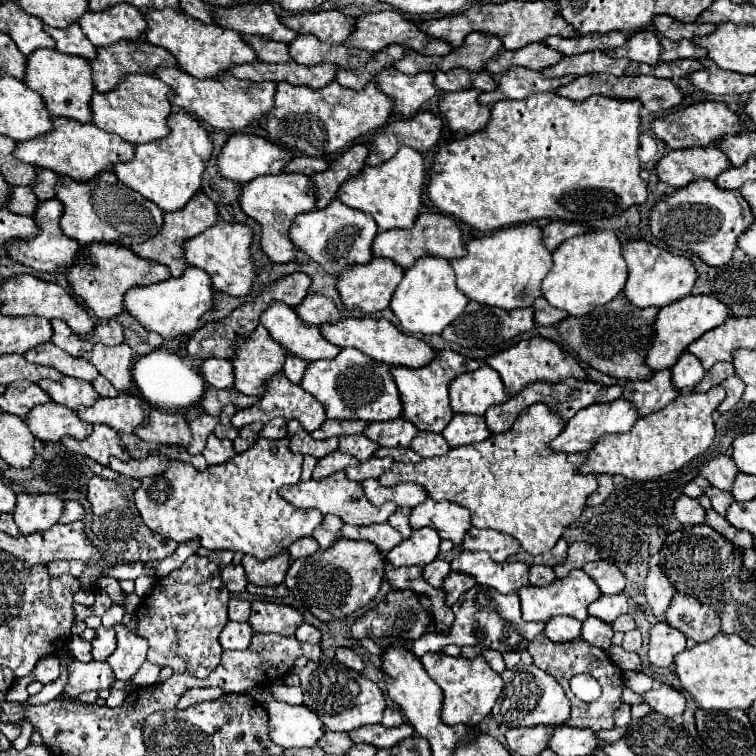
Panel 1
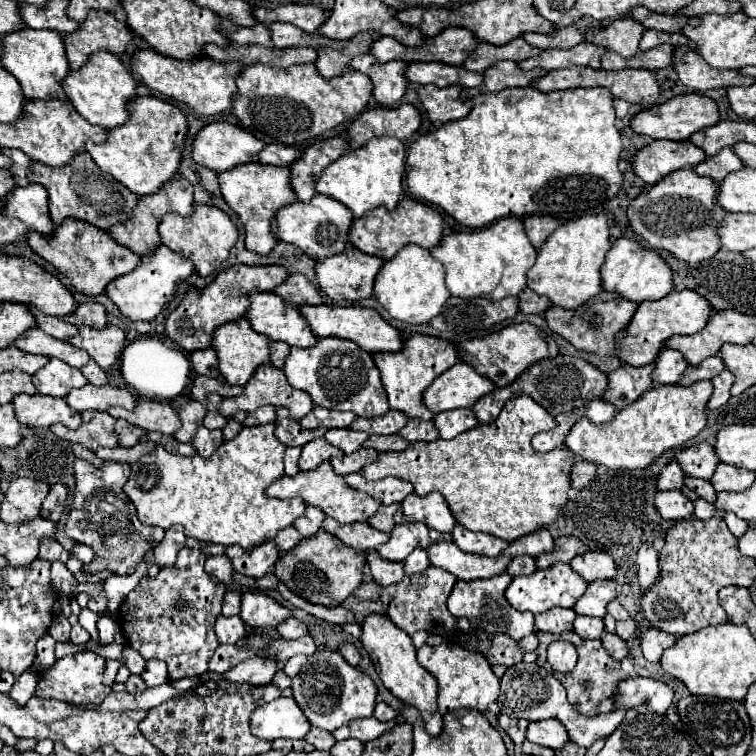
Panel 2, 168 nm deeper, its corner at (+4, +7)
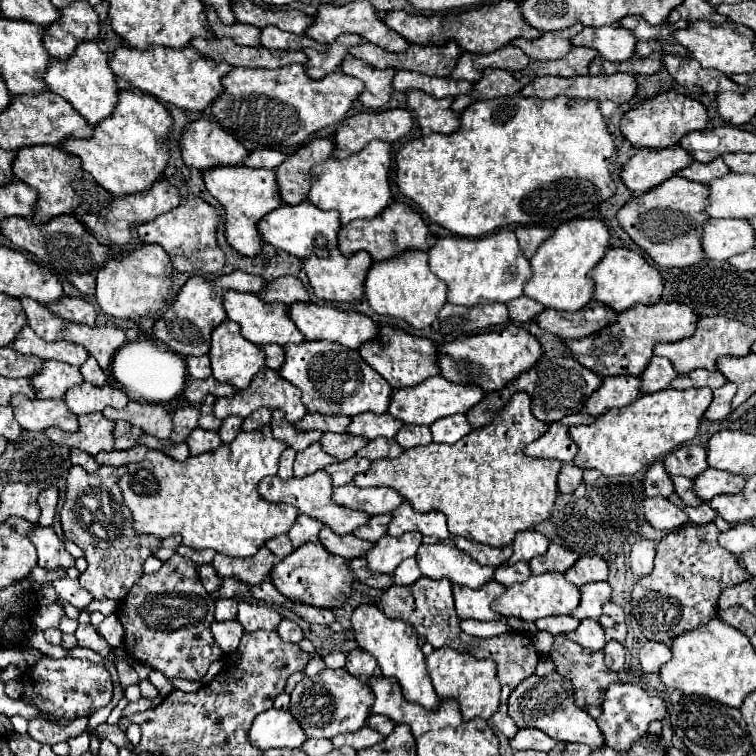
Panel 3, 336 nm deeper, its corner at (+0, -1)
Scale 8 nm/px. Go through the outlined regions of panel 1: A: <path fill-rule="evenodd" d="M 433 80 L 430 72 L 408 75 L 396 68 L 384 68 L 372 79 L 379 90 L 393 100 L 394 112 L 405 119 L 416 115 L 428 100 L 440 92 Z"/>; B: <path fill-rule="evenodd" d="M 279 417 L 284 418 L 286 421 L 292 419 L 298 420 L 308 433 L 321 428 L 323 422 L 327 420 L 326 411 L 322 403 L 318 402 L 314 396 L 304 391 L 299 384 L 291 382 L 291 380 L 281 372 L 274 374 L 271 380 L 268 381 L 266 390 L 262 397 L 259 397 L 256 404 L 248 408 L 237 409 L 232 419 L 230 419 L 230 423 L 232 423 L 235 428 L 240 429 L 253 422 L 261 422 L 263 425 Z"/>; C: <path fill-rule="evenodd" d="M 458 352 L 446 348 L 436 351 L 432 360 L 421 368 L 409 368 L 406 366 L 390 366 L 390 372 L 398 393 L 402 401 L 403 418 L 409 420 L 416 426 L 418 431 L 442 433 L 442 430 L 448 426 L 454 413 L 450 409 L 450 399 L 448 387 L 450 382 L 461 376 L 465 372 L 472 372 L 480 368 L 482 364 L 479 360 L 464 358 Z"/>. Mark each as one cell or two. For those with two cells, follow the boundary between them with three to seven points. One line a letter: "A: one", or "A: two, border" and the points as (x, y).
A: one
B: one
C: one

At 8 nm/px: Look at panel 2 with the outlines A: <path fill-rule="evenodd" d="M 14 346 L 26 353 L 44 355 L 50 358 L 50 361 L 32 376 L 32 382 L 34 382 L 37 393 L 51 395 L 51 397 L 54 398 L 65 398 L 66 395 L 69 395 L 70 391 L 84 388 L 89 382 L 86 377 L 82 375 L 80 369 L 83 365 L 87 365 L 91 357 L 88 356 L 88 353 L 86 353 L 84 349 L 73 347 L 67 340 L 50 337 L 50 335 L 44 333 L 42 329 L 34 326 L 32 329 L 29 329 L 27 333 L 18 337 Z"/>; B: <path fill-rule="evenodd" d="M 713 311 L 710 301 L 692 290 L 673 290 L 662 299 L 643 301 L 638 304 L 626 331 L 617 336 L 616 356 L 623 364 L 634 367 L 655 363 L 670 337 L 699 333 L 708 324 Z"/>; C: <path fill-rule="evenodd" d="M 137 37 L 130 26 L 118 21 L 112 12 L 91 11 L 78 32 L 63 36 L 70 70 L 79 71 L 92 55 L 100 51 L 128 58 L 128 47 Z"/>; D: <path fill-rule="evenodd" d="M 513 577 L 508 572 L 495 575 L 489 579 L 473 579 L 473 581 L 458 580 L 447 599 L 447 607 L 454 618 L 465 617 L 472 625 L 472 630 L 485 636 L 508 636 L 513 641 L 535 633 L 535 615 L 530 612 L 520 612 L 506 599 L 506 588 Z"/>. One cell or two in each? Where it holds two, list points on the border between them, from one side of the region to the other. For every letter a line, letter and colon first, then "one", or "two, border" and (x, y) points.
A: two, border (50, 358), (63, 360), (67, 364), (79, 369)
B: one
C: one
D: one

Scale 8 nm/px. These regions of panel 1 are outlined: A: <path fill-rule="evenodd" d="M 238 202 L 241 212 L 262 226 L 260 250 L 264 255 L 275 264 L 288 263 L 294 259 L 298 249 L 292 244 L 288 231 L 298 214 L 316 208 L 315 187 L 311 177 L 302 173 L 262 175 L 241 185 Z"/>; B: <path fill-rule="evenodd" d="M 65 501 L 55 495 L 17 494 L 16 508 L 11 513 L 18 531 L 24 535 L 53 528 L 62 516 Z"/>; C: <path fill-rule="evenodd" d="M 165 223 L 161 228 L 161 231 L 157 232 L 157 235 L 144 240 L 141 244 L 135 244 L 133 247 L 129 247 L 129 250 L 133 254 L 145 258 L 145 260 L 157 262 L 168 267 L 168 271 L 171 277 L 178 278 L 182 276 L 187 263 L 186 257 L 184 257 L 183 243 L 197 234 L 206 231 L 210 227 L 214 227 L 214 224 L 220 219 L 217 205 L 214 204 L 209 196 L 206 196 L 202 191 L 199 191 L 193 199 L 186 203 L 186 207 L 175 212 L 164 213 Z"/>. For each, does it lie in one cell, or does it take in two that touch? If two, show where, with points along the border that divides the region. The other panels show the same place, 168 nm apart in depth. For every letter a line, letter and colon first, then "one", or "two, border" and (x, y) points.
A: one
B: one
C: one

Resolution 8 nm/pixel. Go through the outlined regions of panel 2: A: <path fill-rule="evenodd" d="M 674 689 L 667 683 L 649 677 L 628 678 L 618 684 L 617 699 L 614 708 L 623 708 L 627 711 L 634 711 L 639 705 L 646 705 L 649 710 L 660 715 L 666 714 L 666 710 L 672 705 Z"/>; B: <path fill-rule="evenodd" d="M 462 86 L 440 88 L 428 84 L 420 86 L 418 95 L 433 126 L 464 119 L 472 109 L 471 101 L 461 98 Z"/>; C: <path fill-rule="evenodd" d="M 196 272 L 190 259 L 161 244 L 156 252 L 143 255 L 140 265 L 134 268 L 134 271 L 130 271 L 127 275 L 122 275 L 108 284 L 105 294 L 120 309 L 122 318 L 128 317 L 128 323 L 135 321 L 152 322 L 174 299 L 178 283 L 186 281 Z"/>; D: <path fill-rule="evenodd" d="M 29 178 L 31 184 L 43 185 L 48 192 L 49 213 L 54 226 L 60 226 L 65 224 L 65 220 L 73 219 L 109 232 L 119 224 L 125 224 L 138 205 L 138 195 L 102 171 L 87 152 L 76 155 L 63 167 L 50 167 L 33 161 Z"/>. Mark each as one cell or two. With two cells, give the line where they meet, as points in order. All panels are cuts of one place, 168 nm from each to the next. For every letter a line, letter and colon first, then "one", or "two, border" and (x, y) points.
A: one
B: one
C: one
D: one

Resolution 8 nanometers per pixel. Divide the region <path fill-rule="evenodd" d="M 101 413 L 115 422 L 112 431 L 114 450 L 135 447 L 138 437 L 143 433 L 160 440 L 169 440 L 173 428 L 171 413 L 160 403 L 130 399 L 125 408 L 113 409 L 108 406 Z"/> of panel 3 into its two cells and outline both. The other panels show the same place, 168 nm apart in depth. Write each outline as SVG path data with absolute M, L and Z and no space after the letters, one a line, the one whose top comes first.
M130 399L125 408L105 407L101 412L112 422L127 421L147 435L169 440L173 428L171 413L160 403L146 403Z
M127 421L115 422L112 431L114 437L114 450L125 450L135 447L138 437L143 434L141 429L127 423Z

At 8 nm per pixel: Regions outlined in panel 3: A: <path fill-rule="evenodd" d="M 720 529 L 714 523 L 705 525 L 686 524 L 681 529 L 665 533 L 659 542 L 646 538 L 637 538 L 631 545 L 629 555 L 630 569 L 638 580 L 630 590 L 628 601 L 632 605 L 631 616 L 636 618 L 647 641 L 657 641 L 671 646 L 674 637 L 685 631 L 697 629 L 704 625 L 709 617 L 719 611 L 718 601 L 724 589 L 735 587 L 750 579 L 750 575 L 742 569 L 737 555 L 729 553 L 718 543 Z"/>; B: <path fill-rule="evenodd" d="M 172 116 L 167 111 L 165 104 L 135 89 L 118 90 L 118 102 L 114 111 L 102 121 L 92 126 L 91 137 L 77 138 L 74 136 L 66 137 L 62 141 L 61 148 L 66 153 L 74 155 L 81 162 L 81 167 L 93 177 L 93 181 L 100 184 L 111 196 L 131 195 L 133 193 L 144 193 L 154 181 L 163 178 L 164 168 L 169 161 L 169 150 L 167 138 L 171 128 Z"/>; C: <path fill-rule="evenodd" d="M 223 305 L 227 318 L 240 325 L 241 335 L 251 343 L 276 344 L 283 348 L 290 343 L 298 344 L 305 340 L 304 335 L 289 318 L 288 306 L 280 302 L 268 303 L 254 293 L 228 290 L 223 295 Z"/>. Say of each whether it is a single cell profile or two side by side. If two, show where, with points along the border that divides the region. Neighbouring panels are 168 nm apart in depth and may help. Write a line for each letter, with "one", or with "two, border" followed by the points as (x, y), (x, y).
A: two, border (657, 542), (652, 568), (638, 579)
B: one
C: one

